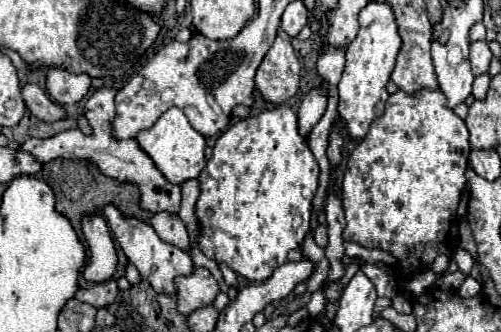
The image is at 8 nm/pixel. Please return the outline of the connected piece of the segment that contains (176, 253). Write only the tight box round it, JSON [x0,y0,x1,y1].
[105,206,195,296]

